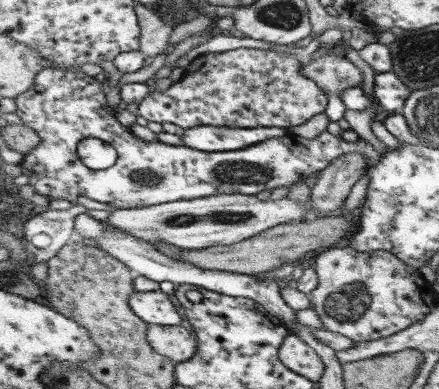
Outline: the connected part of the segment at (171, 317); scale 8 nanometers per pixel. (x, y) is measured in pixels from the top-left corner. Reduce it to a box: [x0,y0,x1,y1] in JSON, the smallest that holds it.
[131,290,182,326]

